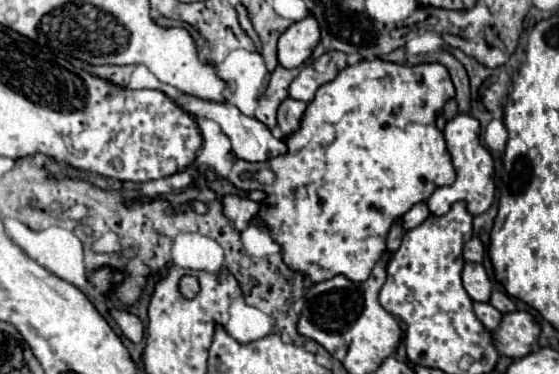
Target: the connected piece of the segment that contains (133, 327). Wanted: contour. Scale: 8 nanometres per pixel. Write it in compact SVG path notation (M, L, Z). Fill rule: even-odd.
M114 309L114 311L112 311L112 317L114 317L114 321L120 325L122 333L124 333L130 341L140 343L140 341L144 339L144 325L142 325L142 321L140 321L136 315L132 315L132 313L128 313L128 311L118 311L118 309Z

